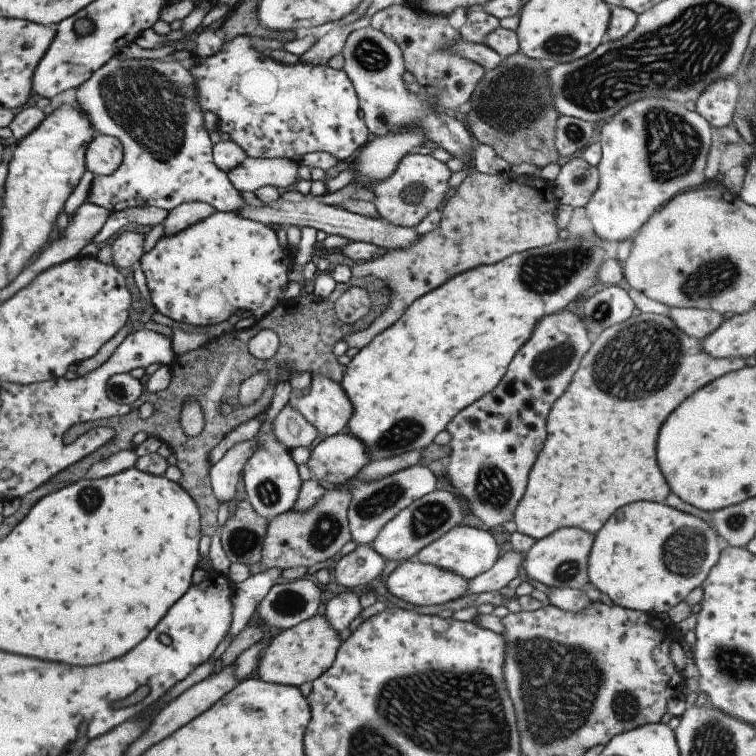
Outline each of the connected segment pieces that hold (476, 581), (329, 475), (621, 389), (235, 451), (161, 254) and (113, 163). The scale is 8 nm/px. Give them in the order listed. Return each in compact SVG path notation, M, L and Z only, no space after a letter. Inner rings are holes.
M502 550L497 562L487 570L467 581L467 594L495 592L507 585L509 580L517 577L518 568L525 560L525 552Z
M346 430L323 438L311 450L307 468L317 482L344 483L369 462L365 444Z
M640 313L637 316L631 315L631 318L627 318L621 324L614 324L605 328L591 343L589 350L581 357L579 368L575 370L575 374L571 377L565 392L551 405L551 410L549 410L546 418L545 442L542 444L541 452L537 453L537 458L535 458L531 470L529 470L523 496L517 503L517 508L515 508L511 518L515 522L516 531L525 534L525 536L531 536L533 540L543 538L554 530L563 527L581 528L581 530L591 532L594 535L609 516L613 514L613 510L617 510L617 508L624 507L626 504L635 501L663 502L670 490L664 476L661 474L661 470L657 466L657 460L655 460L655 441L659 427L663 424L667 415L673 412L687 396L721 375L739 370L745 365L746 360L743 358L712 358L707 356L701 350L701 342L695 337L683 334L668 315Z
M257 434L249 440L234 444L229 448L217 463L210 466L208 478L211 492L218 502L228 503L230 506L235 498L235 484L242 471L243 464L257 448Z
M215 211L195 224L173 234L161 236L138 262L145 276L152 305L159 314L189 326L211 326L227 320L235 310L251 312L254 321L265 316L277 303L279 292L286 286L290 265L277 242L275 231L254 220L245 220L235 213Z
M109 135L95 136L84 152L86 170L93 175L108 175L122 161L122 146L117 138Z

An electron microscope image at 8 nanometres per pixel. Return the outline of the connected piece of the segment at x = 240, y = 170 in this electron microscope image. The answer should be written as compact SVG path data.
M246 156L226 175L239 192L254 192L265 185L287 188L298 179L298 165L297 161L285 158L254 159Z

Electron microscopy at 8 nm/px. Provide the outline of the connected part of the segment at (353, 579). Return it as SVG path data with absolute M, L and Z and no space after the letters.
M357 545L333 566L333 578L343 588L363 586L380 576L385 563L384 558L368 545Z

